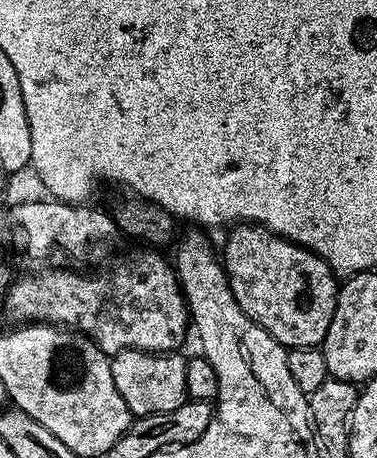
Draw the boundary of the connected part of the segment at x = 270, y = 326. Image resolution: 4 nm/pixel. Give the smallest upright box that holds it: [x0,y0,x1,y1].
[223,225,339,347]

